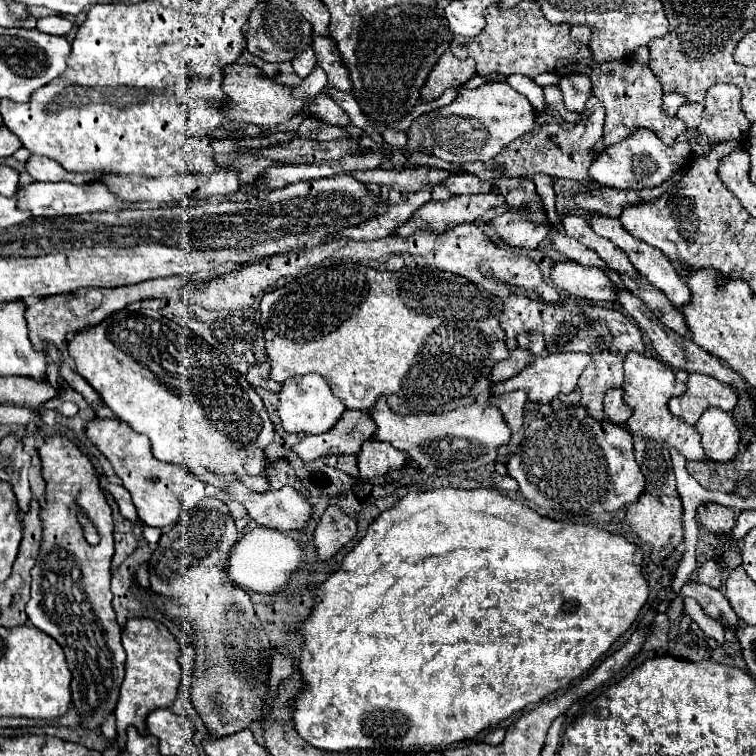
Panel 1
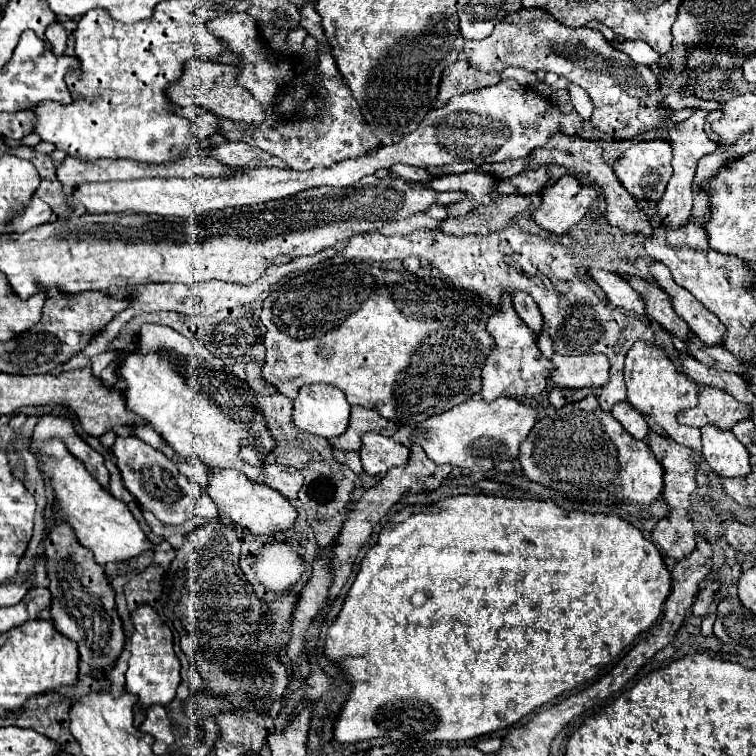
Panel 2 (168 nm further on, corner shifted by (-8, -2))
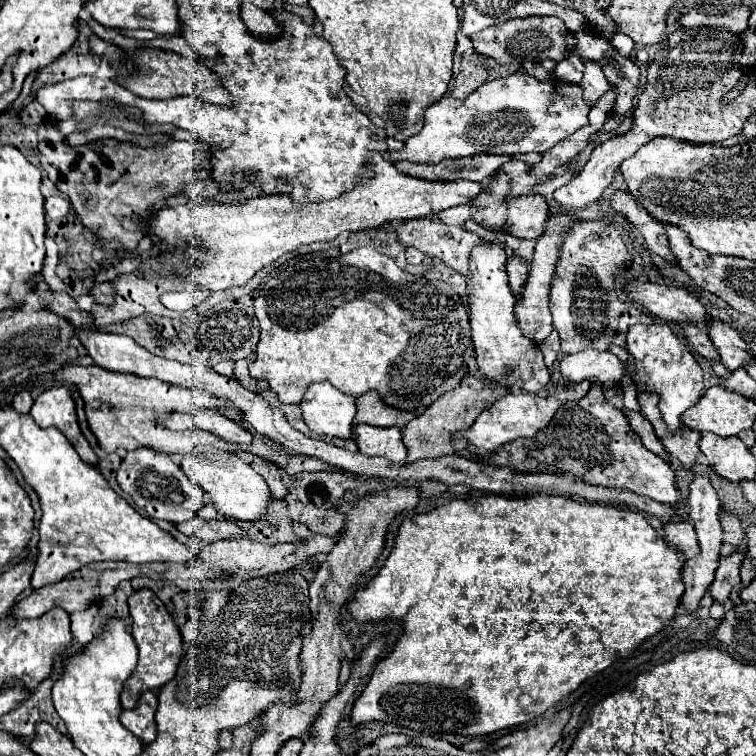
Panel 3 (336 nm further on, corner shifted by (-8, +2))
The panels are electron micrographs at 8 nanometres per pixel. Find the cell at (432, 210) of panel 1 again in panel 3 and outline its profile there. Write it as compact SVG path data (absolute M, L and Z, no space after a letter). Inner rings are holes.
M542 195L510 197L508 201L508 223L502 229L508 235L520 239L538 239L544 233L548 205Z

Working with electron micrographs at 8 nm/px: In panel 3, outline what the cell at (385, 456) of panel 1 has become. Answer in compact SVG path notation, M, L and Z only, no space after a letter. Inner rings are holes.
M358 425L356 427L358 451L368 457L384 457L392 463L406 463L408 449L402 441L402 433L396 427L378 429L372 425Z

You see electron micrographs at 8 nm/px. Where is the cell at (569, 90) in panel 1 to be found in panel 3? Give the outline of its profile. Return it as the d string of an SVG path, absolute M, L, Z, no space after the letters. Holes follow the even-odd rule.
M586 63L580 87L582 87L582 91L586 95L586 103L590 103L590 107L594 107L594 103L610 89L602 69L596 63Z

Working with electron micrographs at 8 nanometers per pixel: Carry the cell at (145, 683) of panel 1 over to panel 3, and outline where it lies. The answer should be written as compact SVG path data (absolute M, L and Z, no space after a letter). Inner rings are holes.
M142 589L130 595L128 605L134 641L138 647L138 665L134 669L134 677L128 681L128 691L132 699L138 699L142 691L160 691L176 675L176 667L182 657L182 635L174 625L170 613L166 611L164 603L150 589Z

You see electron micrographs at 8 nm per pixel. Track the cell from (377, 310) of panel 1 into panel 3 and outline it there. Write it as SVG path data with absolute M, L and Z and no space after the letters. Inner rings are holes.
M360 247L350 253L344 253L340 257L324 257L322 253L308 253L302 249L296 249L292 253L286 253L278 265L262 279L260 283L260 295L254 301L256 317L260 321L260 341L258 341L258 357L250 367L250 375L256 379L266 379L270 387L278 393L282 403L300 403L306 387L314 381L330 381L338 391L348 393L352 397L360 397L366 391L378 391L386 405L398 407L400 411L414 411L418 413L424 407L430 407L434 399L440 399L450 387L458 387L462 379L466 379L472 371L472 365L476 365L474 357L474 345L470 339L470 321L468 321L468 309L464 307L464 301L454 293L454 289L440 279L426 277L426 275L412 275L408 271L402 271L390 257L374 251L372 247Z

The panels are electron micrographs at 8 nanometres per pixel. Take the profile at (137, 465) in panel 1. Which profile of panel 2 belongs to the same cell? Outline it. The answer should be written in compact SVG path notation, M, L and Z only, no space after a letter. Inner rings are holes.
M134 435L116 437L112 453L116 457L124 487L134 495L144 511L154 513L166 525L182 525L192 517L192 509L196 505L196 499L202 495L202 489L198 483L182 475L172 459L168 459L162 451L152 449L148 443Z

